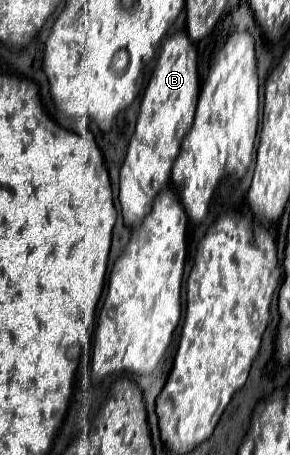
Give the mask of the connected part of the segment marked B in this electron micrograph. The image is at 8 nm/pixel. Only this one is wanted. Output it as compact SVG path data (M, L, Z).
M178 31L162 45L158 63L142 97L136 131L130 139L124 165L120 169L120 203L124 223L132 229L142 225L142 217L150 213L150 205L158 191L170 181L170 169L180 153L180 143L194 121L200 93L198 55L186 31Z

